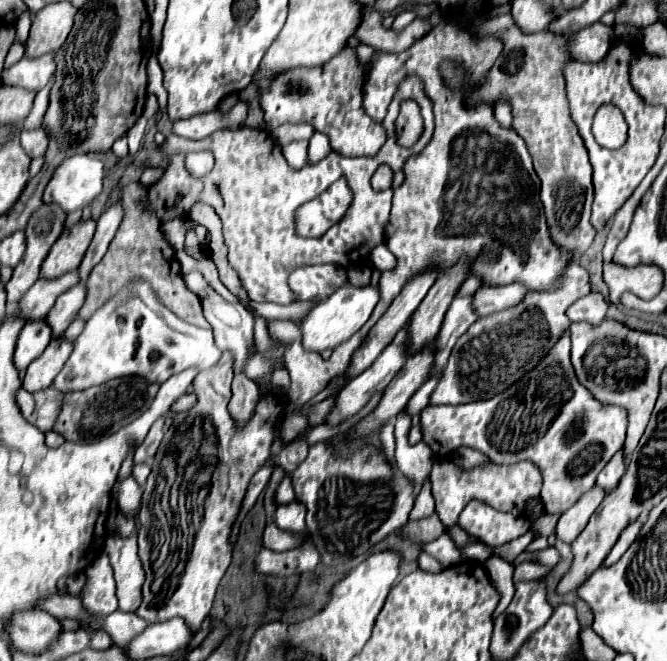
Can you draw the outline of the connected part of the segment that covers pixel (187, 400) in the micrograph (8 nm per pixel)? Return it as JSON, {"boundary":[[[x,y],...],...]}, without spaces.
{"boundary":[[[184,394],[172,404],[172,412],[188,412],[194,406],[194,394]]]}

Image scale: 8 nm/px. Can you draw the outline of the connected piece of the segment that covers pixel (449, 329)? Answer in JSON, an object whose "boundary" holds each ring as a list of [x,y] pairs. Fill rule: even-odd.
{"boundary":[[[472,296],[456,298],[452,306],[446,312],[446,318],[442,322],[442,328],[438,332],[438,350],[436,350],[436,366],[432,370],[438,372],[438,368],[444,368],[448,362],[448,356],[456,344],[456,340],[478,320],[478,314],[472,308]]]}

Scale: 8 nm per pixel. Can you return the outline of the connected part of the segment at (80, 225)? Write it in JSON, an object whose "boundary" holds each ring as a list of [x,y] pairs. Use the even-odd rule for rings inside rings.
{"boundary":[[[80,220],[64,230],[42,264],[42,278],[58,278],[80,266],[96,230],[96,220]]]}

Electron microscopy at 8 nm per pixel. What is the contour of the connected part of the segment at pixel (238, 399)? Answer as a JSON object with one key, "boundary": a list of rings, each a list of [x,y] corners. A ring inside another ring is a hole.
{"boundary":[[[238,372],[232,382],[232,400],[228,404],[228,410],[238,424],[244,424],[252,416],[258,398],[260,398],[258,384],[252,382],[246,374]]]}

